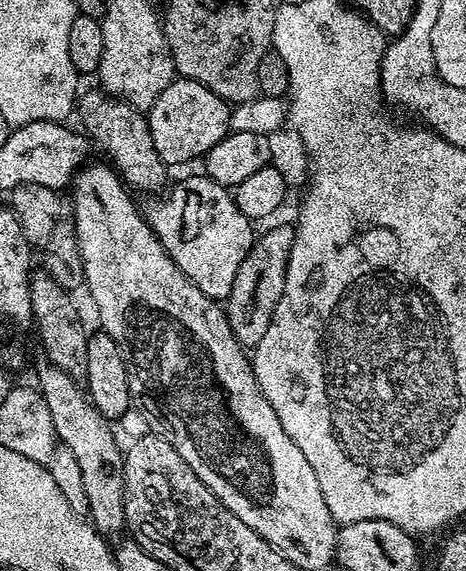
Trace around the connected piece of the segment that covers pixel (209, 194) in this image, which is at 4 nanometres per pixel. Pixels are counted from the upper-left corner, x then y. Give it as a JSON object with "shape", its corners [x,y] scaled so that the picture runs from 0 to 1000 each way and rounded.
{"shape":[[[444,306],[427,308],[382,319],[350,340],[354,345],[343,354],[311,357],[305,371],[391,482],[399,482],[433,517],[472,531],[494,517],[502,482],[543,429],[545,394],[511,370],[511,356],[491,326],[453,317]]]}

